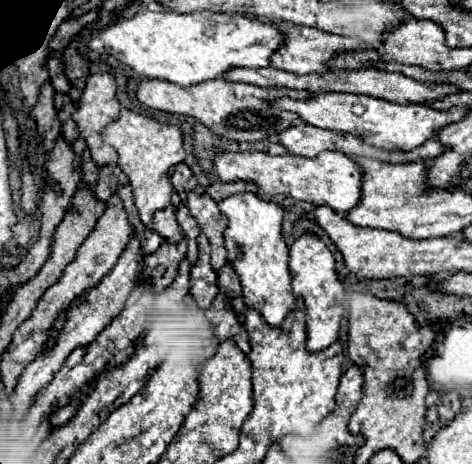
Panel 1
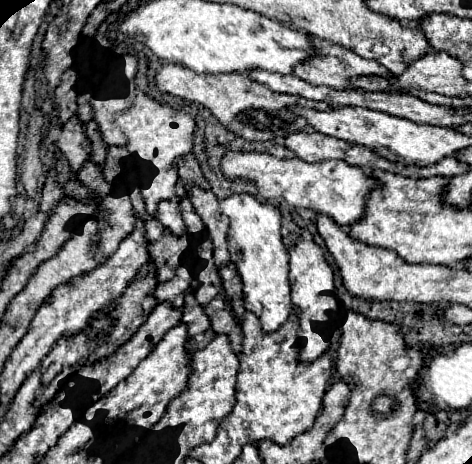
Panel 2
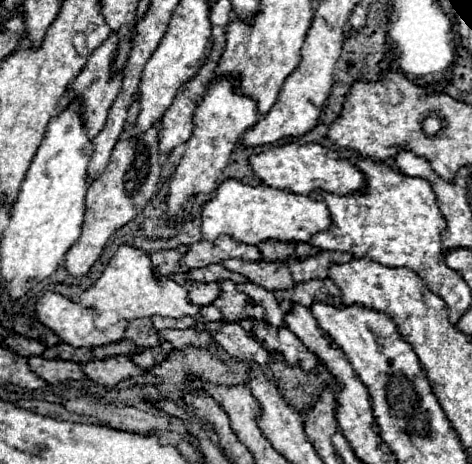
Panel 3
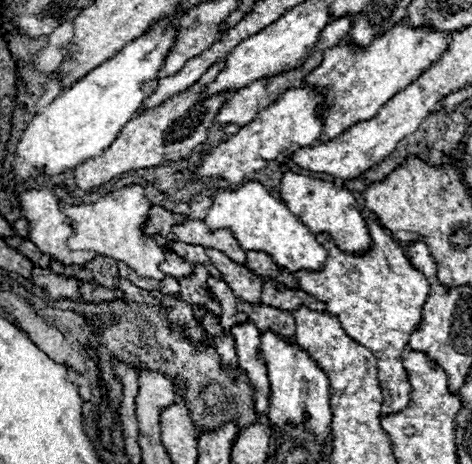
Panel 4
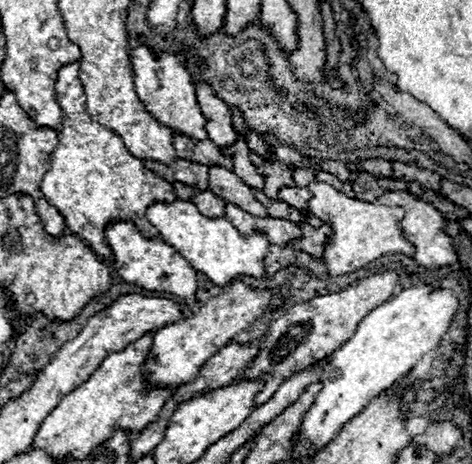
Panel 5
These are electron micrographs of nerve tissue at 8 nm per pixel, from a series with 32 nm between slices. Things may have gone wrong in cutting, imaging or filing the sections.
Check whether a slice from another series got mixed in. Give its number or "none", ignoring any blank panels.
none

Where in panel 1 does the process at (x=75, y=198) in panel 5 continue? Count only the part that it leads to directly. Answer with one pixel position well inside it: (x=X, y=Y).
(x=293, y=391)

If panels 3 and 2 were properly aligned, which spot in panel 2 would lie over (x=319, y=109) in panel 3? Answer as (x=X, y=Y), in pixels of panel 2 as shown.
(x=371, y=294)

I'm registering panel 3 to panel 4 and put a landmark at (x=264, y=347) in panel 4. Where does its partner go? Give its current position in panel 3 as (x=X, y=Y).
(x=318, y=318)

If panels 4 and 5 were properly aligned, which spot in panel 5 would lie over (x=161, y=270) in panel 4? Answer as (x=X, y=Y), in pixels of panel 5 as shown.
(x=309, y=190)

